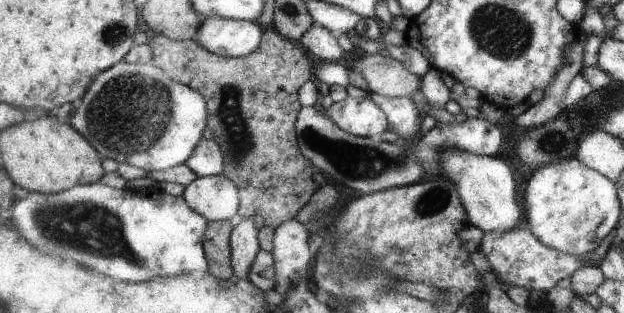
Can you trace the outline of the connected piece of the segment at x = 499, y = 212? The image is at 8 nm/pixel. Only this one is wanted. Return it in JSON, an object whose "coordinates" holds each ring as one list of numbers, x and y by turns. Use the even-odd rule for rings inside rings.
{"coordinates":[[451,150,441,154,439,168,441,176,455,184,470,225,483,232,505,232,519,228,517,224,521,220,521,208,513,192,515,184,511,178,511,170,499,158]]}

